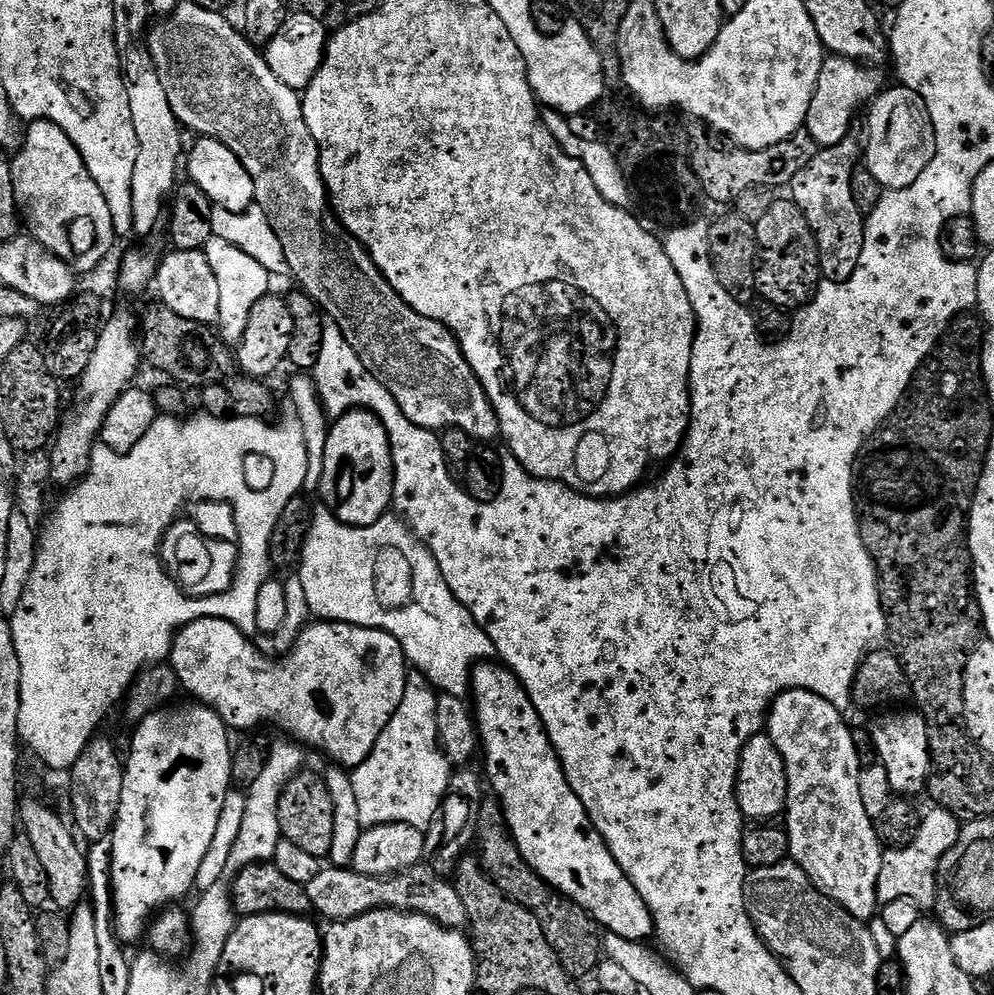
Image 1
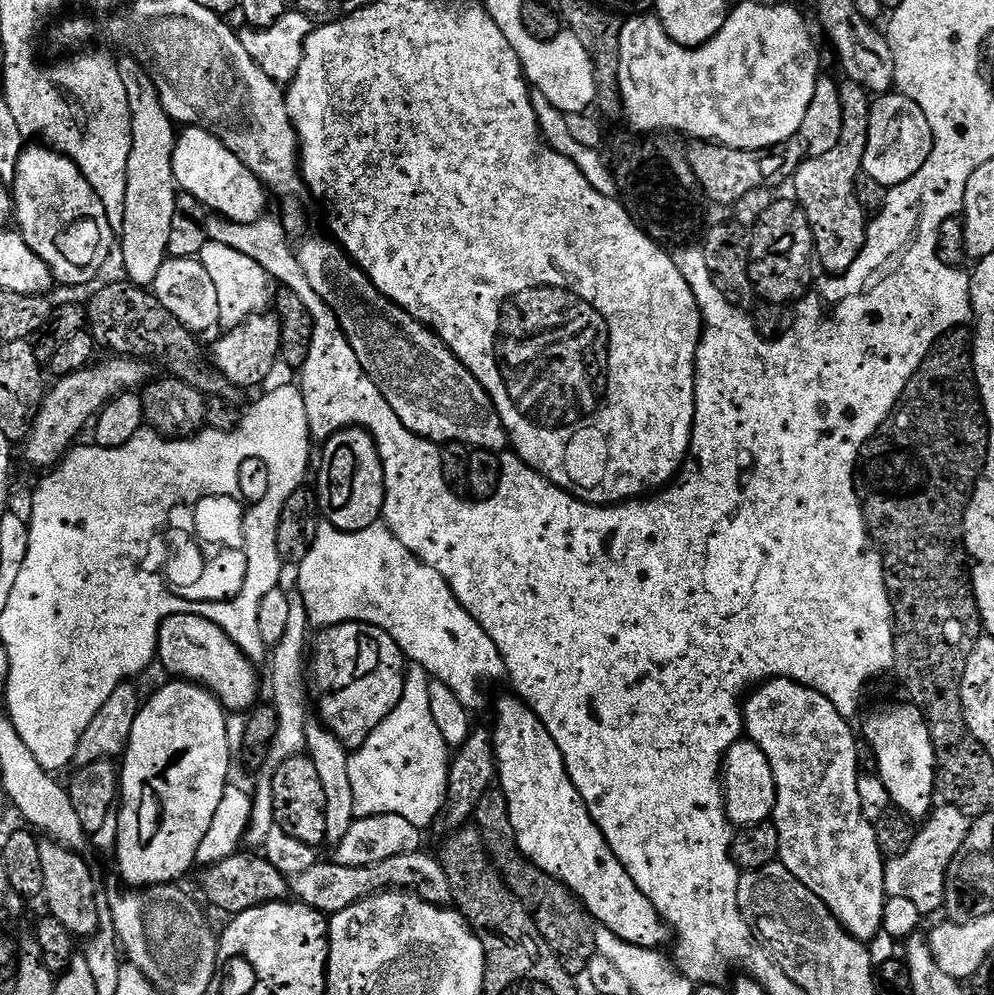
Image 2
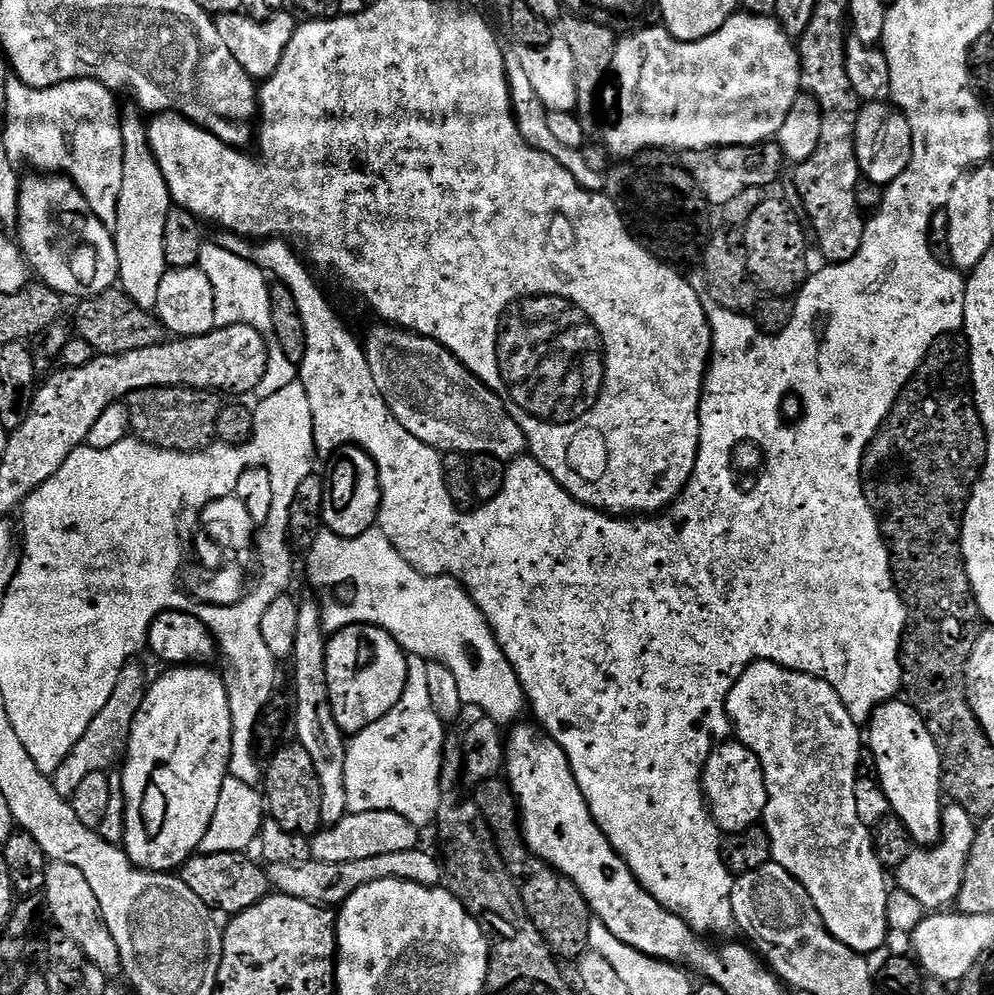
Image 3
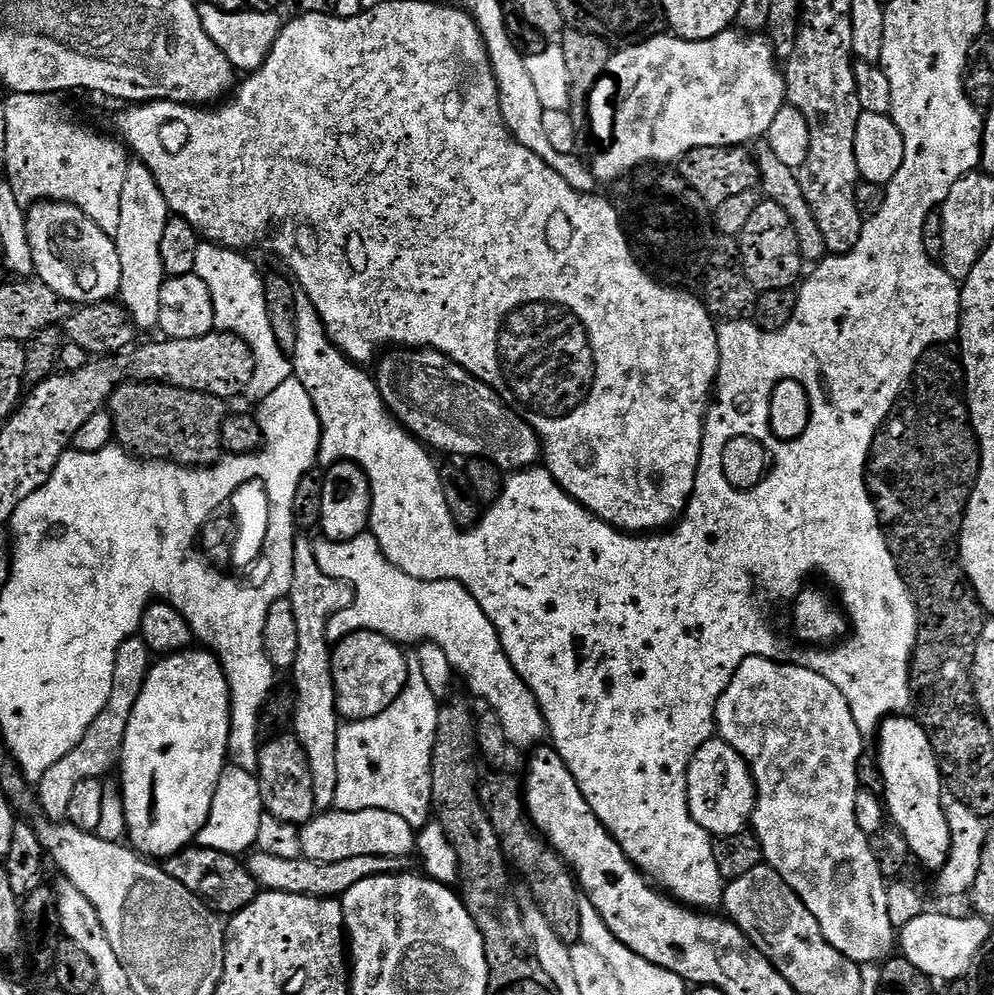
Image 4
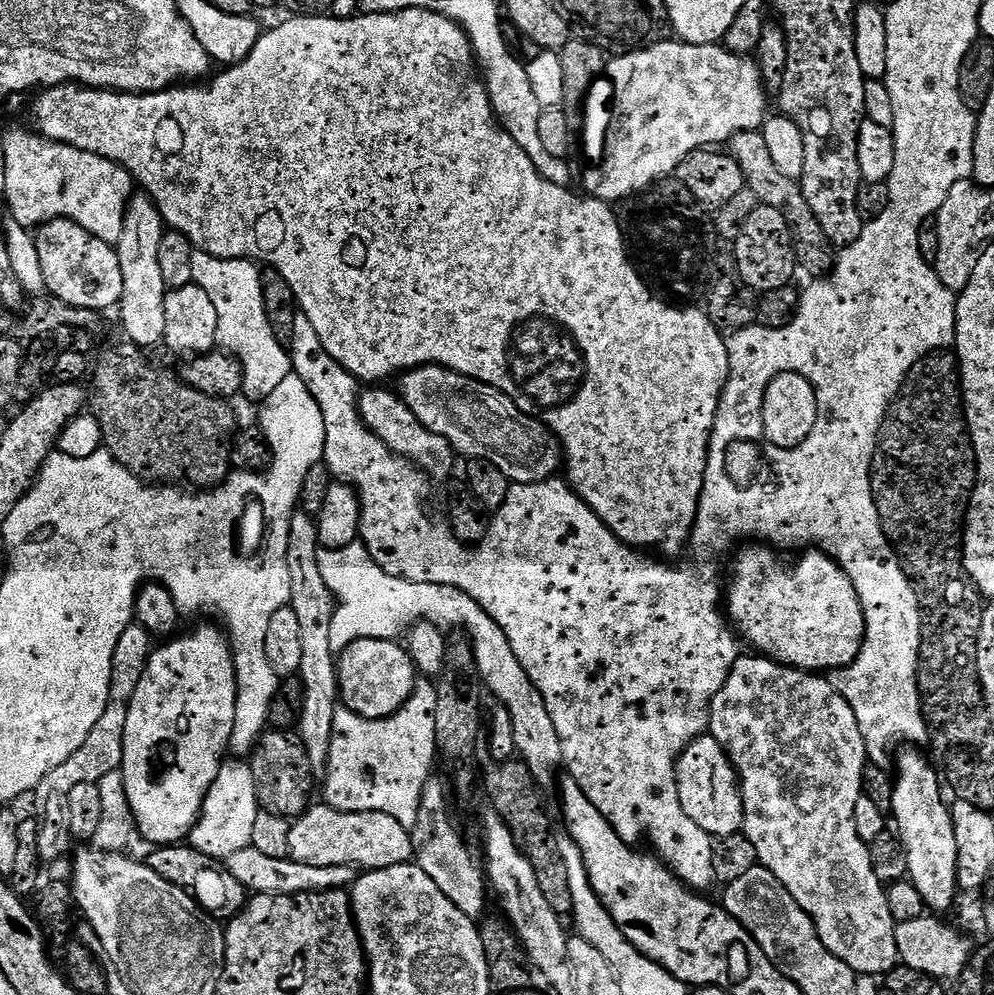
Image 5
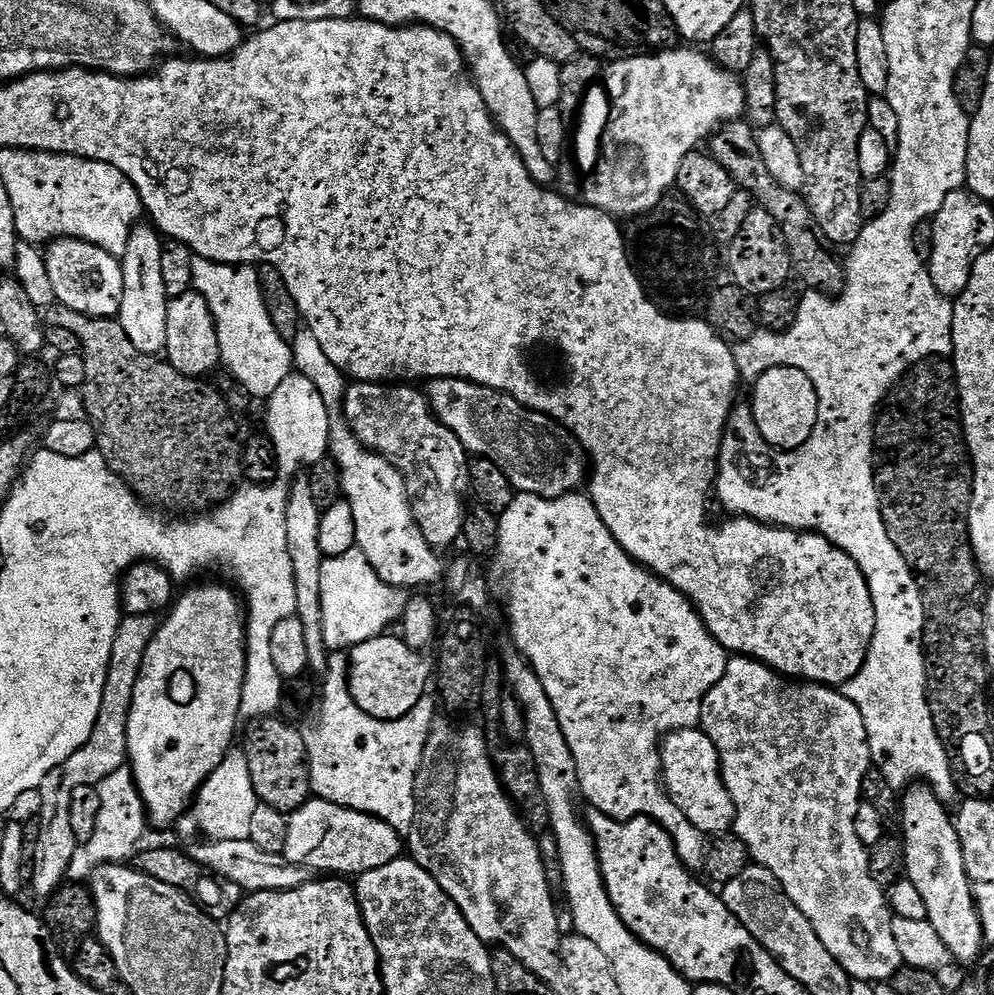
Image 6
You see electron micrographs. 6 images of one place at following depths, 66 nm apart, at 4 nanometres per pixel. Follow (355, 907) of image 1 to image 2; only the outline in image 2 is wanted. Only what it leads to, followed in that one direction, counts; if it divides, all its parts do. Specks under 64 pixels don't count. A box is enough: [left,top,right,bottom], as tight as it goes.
[290,850,453,914]

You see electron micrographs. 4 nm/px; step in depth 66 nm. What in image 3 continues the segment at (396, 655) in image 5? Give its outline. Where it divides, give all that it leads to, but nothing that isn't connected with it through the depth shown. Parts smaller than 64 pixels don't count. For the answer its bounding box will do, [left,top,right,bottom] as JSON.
[326,624,409,734]

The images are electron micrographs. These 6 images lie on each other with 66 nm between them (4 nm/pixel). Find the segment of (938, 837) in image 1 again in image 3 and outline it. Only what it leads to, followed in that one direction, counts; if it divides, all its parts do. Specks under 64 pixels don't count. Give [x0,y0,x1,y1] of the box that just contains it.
[895,803,977,910]

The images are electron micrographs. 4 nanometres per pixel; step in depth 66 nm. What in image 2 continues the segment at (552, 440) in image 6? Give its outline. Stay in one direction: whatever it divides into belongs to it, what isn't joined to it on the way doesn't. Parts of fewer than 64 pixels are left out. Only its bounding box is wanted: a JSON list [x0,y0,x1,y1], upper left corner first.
[295,236,510,453]

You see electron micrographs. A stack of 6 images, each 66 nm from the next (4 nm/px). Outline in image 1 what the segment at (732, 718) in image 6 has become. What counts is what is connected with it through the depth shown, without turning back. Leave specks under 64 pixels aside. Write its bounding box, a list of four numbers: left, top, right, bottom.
[766,688,885,922]

